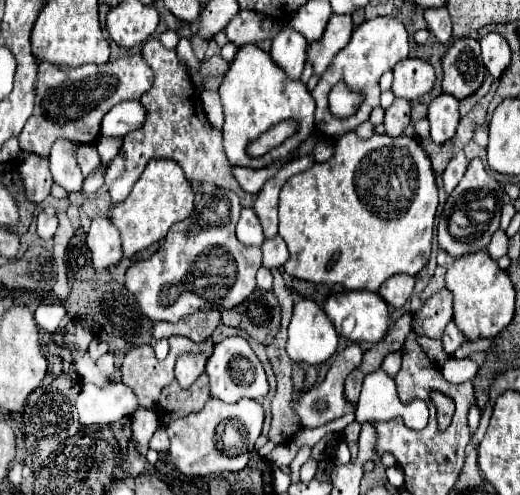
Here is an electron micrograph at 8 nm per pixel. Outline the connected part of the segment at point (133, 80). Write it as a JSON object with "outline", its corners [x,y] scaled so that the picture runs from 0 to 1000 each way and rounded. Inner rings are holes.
{"outline":[[[240,111],[198,131],[121,135],[71,123],[75,156],[67,164],[67,228],[52,240],[52,253],[37,269],[44,305],[75,317],[94,317],[94,305],[110,281],[137,281],[144,289],[183,289],[190,281],[198,232],[225,208],[263,200],[294,172],[294,143],[267,111]]]}

